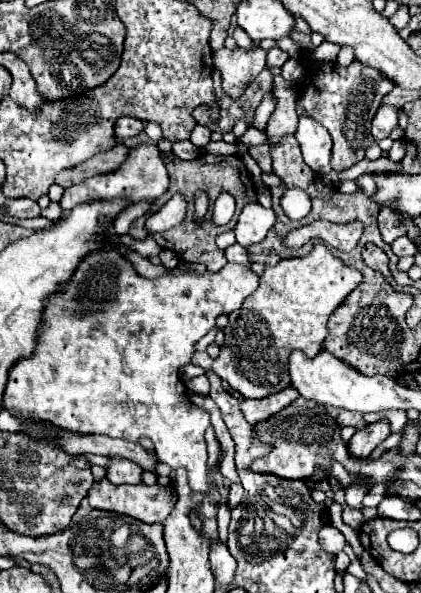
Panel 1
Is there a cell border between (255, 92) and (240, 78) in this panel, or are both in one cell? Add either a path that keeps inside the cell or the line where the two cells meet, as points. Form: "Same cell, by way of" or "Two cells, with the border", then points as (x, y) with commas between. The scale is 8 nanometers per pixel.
Two cells, with the border (215, 69), (220, 71), (223, 91), (229, 97), (240, 98), (246, 91), (246, 88), (258, 77), (258, 74), (266, 68)

